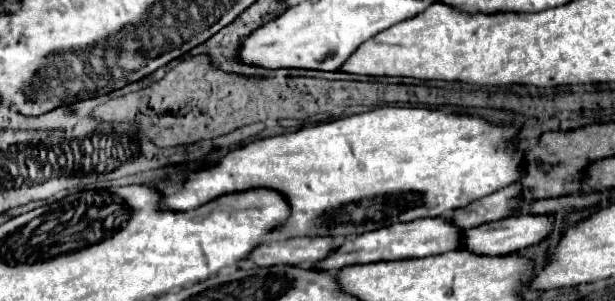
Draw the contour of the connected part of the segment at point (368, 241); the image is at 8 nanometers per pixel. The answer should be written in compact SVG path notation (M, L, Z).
M423 218L415 222L405 222L405 224L391 224L355 238L345 238L341 246L337 246L327 258L315 264L315 270L341 270L345 266L353 264L371 264L371 262L393 262L393 260L407 260L407 258L425 258L425 256L435 256L443 254L449 250L459 248L459 232L455 226L447 226L443 218Z

